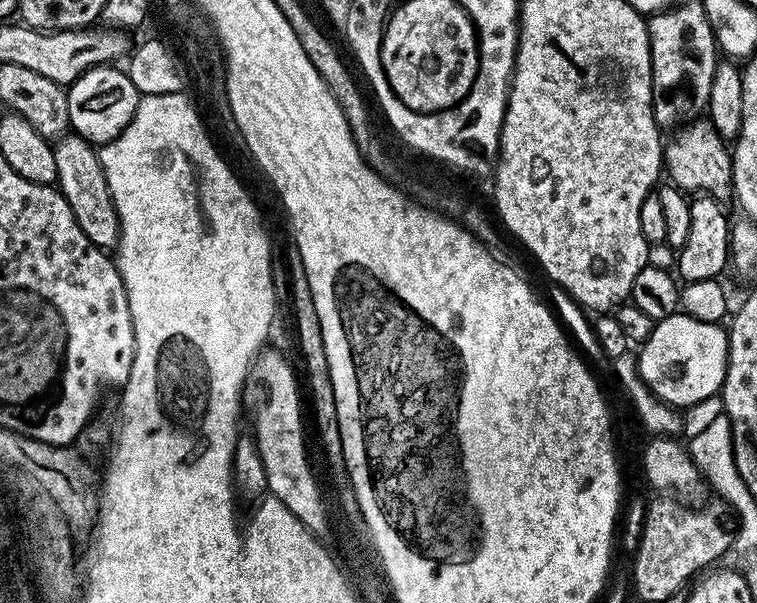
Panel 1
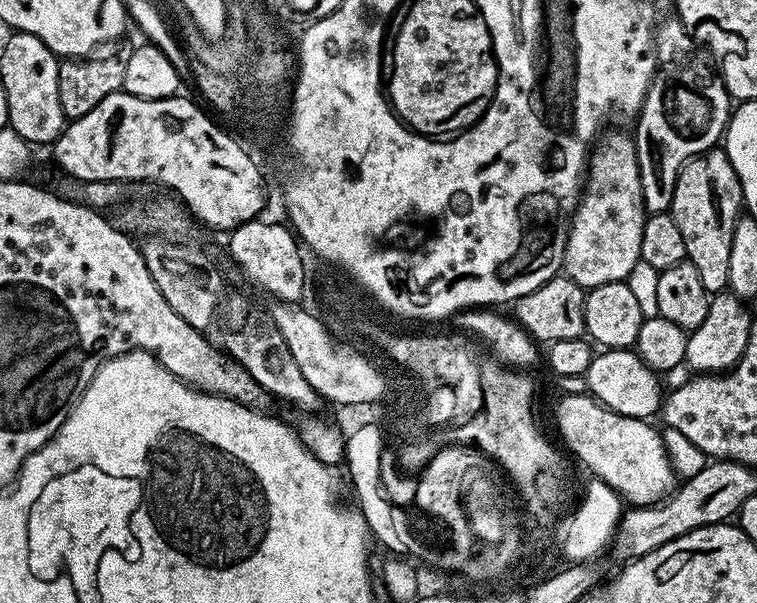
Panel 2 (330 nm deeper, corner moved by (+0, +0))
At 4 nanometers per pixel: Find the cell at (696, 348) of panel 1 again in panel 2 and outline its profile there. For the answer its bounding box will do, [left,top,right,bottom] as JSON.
[586,348,661,420]

